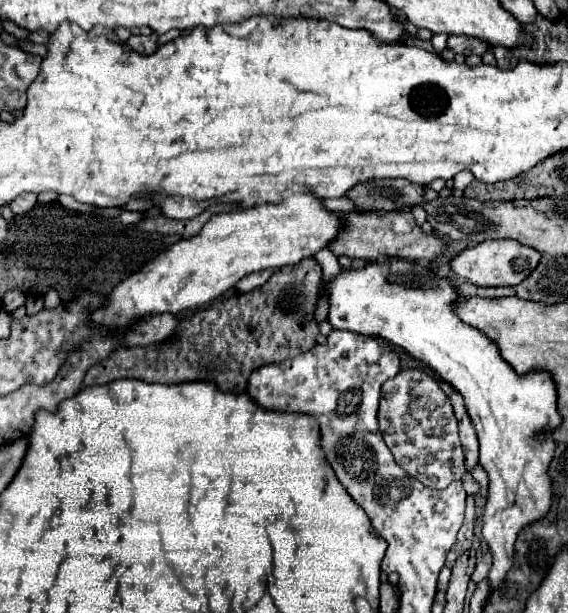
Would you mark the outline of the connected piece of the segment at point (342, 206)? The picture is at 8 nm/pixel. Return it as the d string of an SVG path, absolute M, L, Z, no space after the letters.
M346 197L341 198L323 198L323 205L332 212L356 212L357 208L351 200Z

